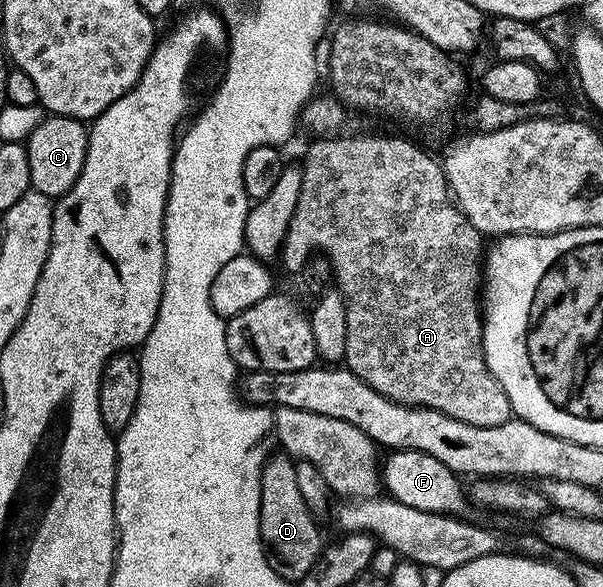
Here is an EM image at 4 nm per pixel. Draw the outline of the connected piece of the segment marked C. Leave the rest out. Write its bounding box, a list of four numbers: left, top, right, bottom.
[25,114,88,201]

